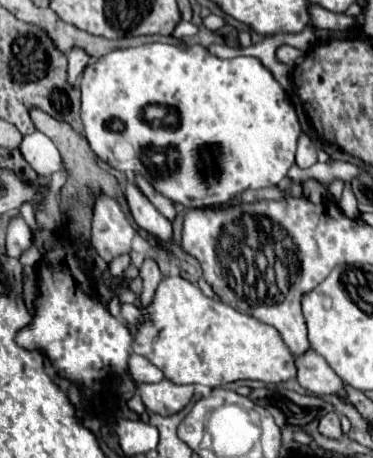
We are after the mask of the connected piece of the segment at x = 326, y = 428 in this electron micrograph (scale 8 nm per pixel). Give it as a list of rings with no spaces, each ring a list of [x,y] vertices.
[[[329,413],[319,421],[319,433],[329,437],[329,439],[341,439],[343,431],[339,425],[339,415],[337,413]]]

